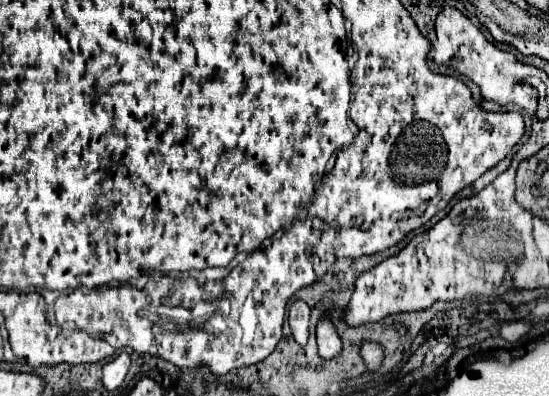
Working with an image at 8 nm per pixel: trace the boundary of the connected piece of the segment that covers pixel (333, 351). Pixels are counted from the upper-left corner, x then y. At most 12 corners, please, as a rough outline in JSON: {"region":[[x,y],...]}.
{"region":[[330,322],[318,326],[318,350],[322,358],[342,352],[342,340]]}

